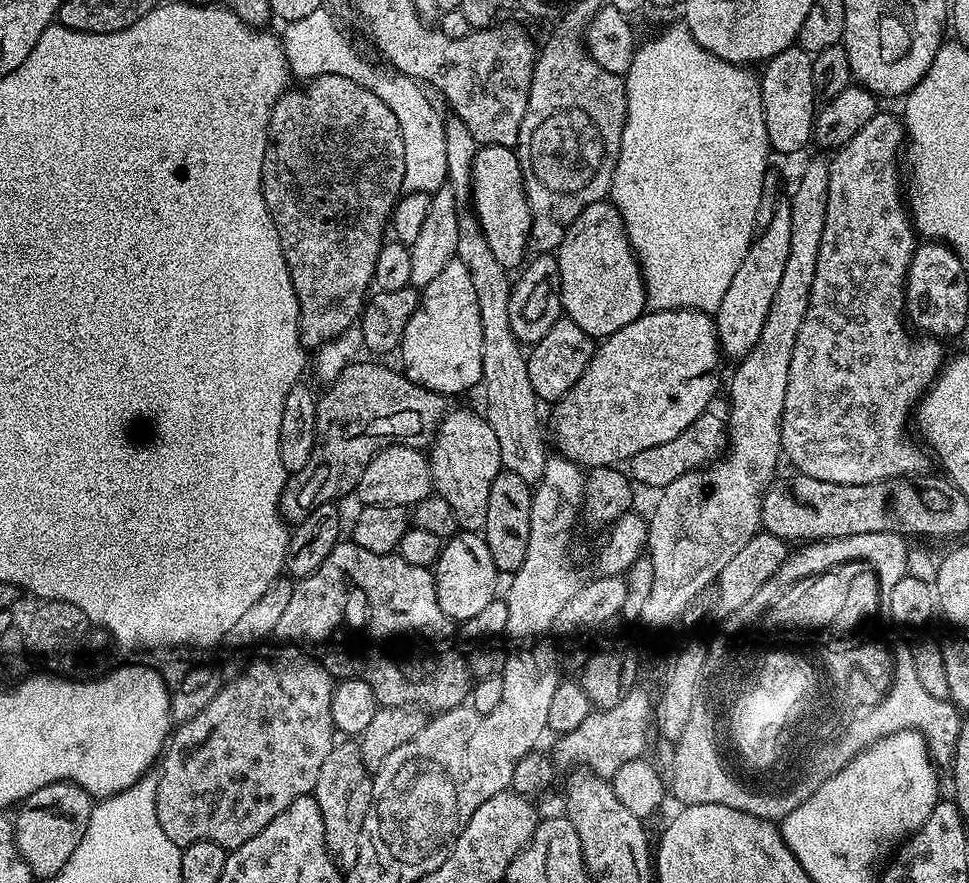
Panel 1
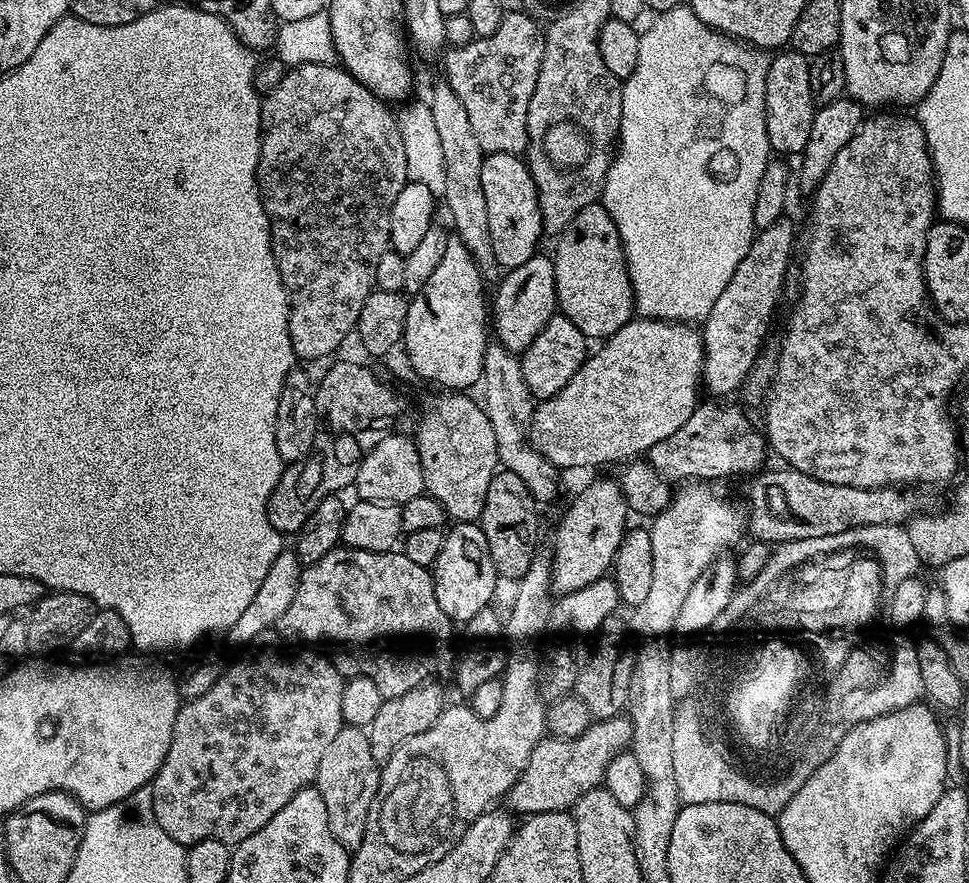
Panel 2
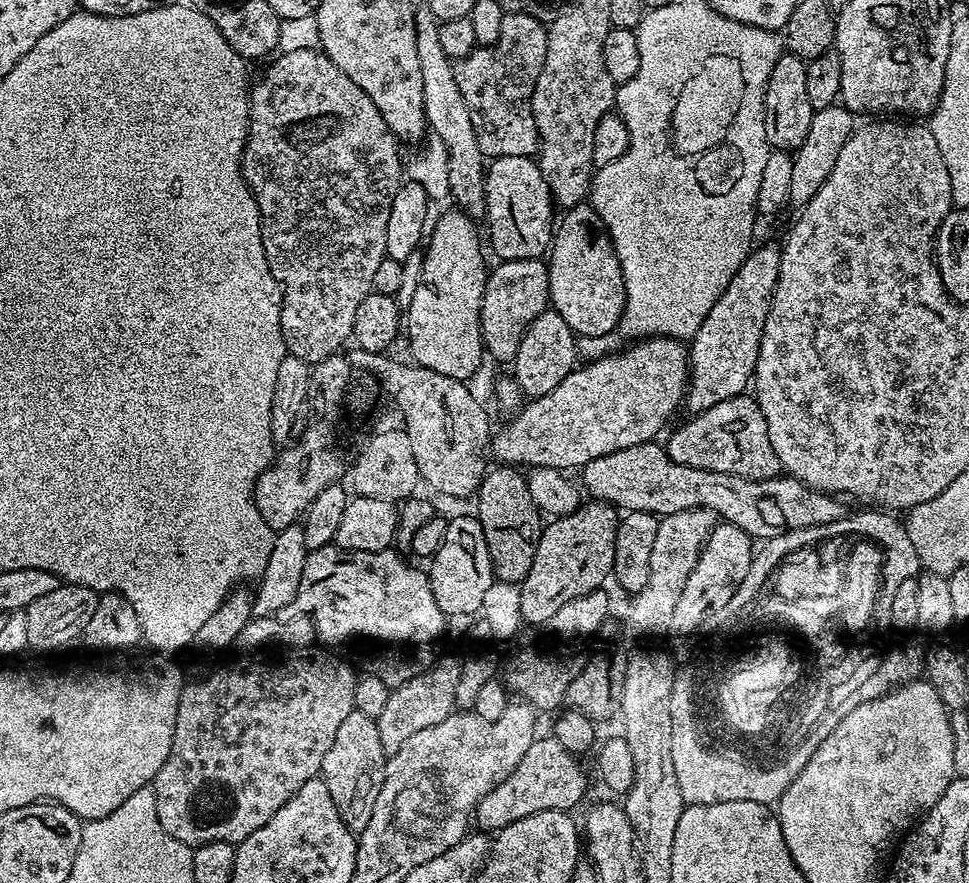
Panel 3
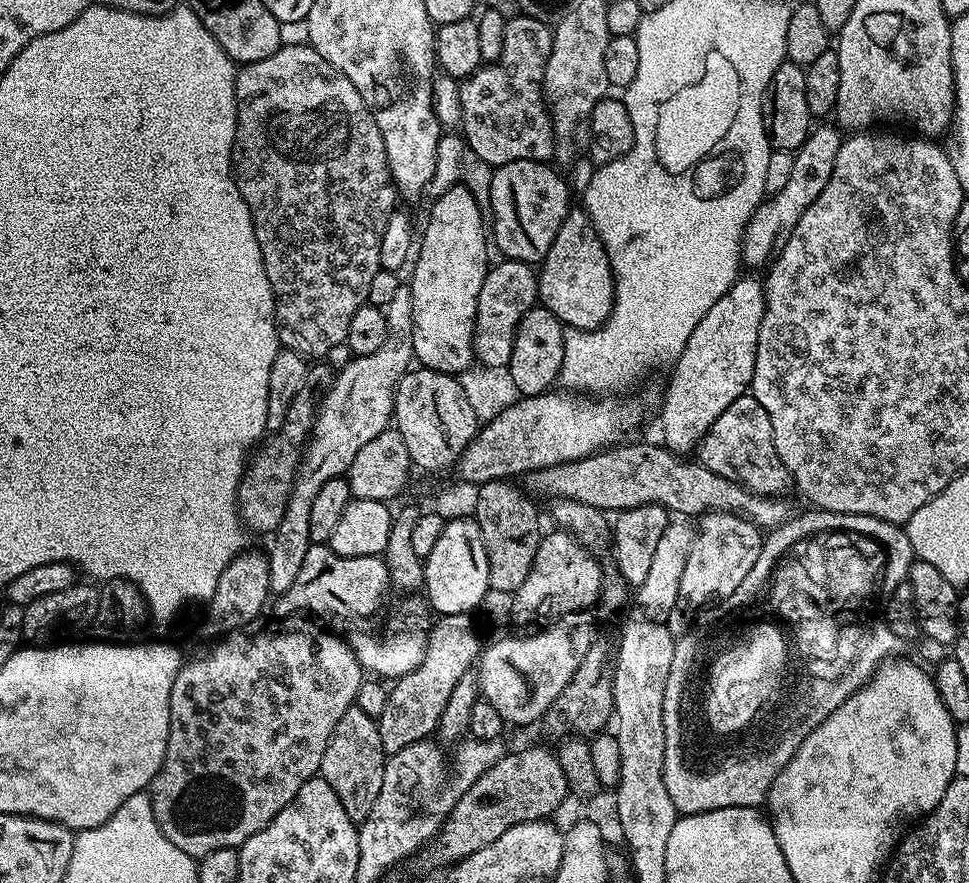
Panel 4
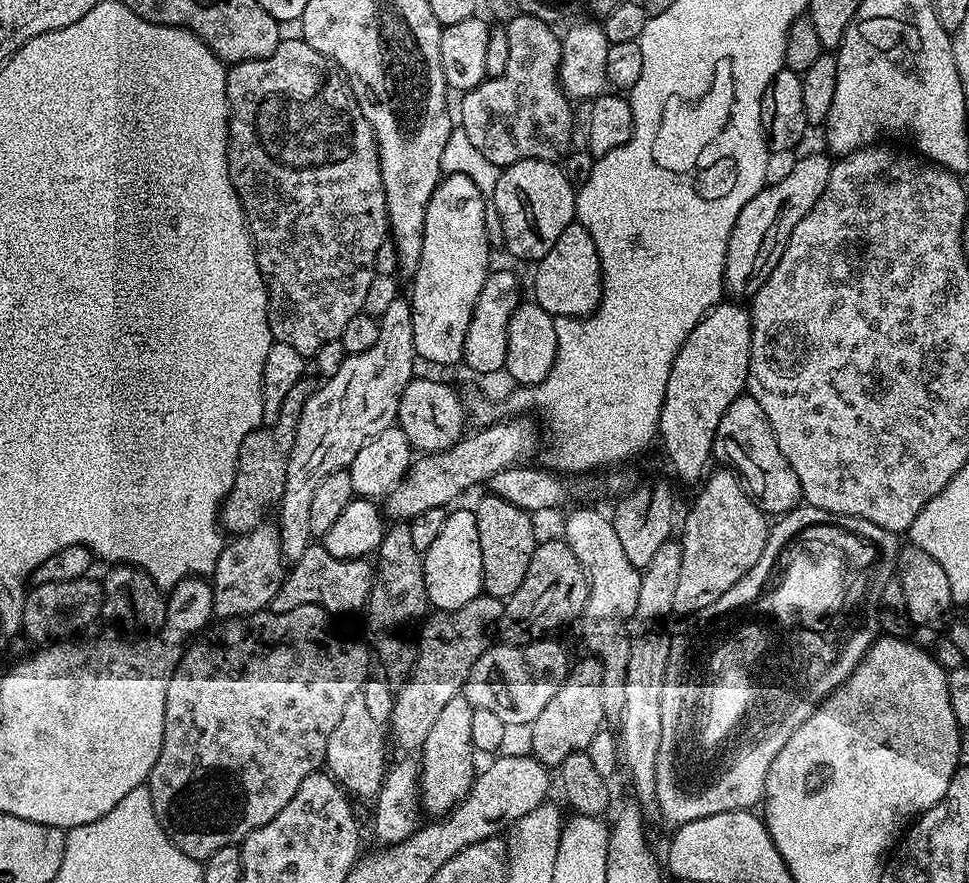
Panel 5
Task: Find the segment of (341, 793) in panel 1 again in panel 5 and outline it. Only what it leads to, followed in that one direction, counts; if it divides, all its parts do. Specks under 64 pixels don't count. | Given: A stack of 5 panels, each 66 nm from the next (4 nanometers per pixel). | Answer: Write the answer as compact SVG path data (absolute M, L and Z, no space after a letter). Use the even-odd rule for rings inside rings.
M363 694L350 698L350 702L346 702L346 710L342 710L342 722L334 726L330 742L326 742L324 755L327 771L340 783L345 792L353 797L368 796L368 798L375 798L380 793L386 773L384 740L386 744L385 725L370 718L370 711L366 707L366 698Z

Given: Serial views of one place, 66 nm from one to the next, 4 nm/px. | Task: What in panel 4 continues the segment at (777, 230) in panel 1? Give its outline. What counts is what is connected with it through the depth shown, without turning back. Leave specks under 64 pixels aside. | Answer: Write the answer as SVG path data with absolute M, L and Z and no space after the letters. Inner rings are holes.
M748 274L748 277L746 276L737 278L730 286L730 290L726 290L726 294L722 294L722 298L718 298L718 302L714 302L714 306L710 306L710 310L706 310L702 322L698 322L698 326L694 326L694 334L690 334L690 342L686 342L682 354L671 365L672 377L668 380L668 389L664 392L664 405L660 408L660 432L664 435L664 440L662 439L663 447L667 448L670 452L676 453L681 458L687 457L689 455L687 452L695 453L697 451L700 439L704 437L704 432L718 420L718 414L722 414L722 410L726 410L726 406L730 406L730 402L734 402L740 396L745 395L749 391L752 379L754 378L758 330L762 330L762 314L764 313L764 285L759 279L756 281L752 277L755 275Z

